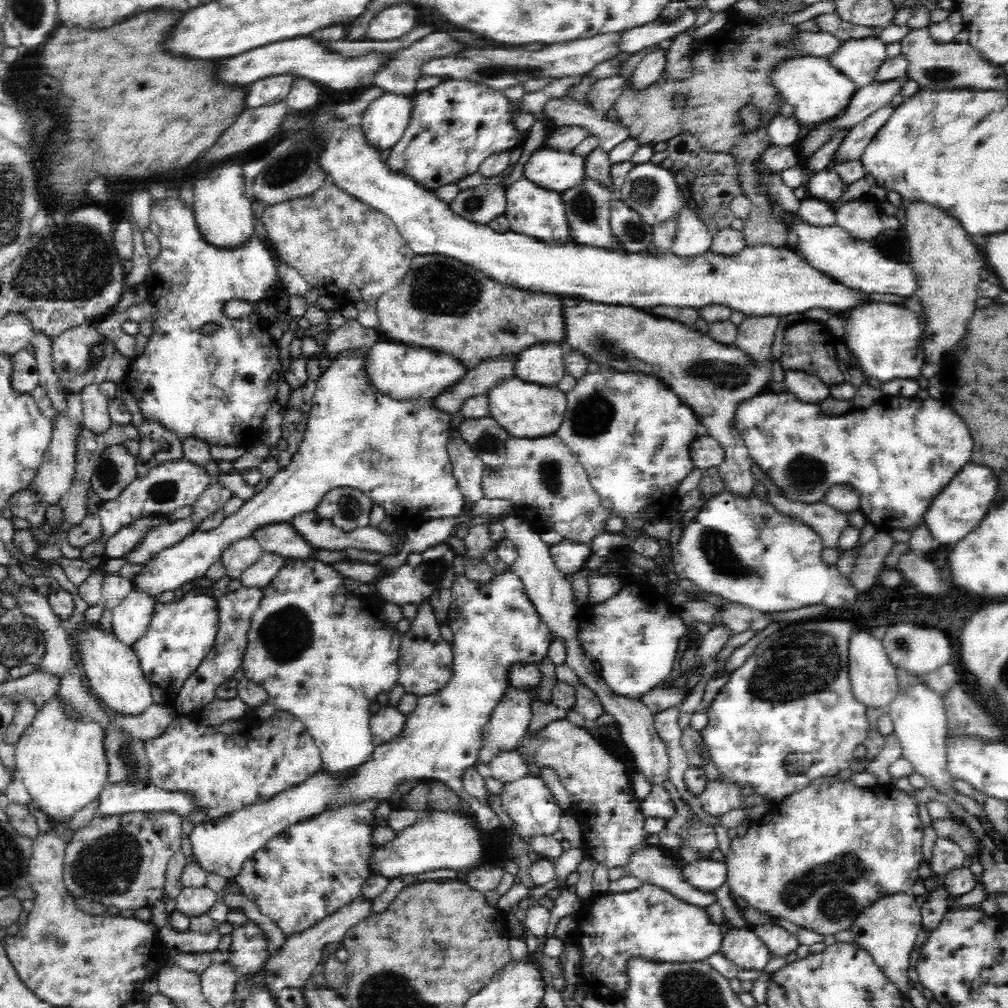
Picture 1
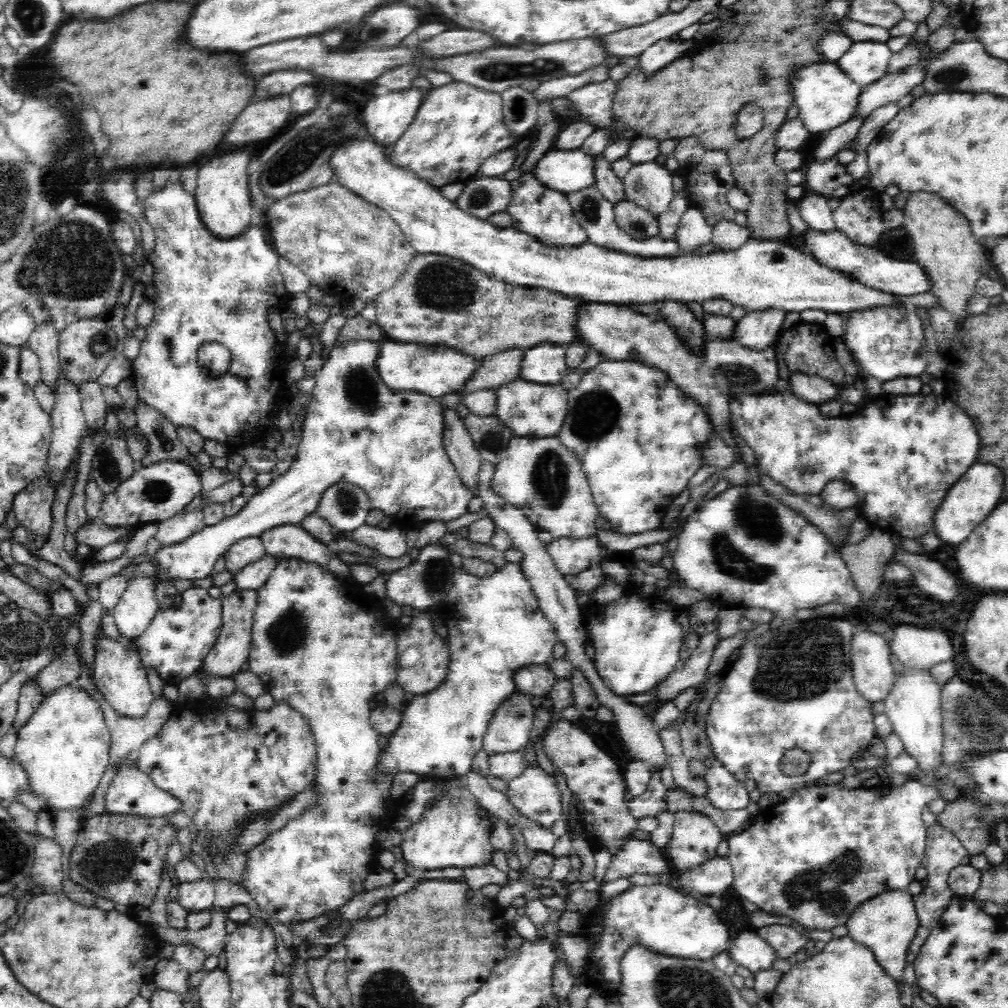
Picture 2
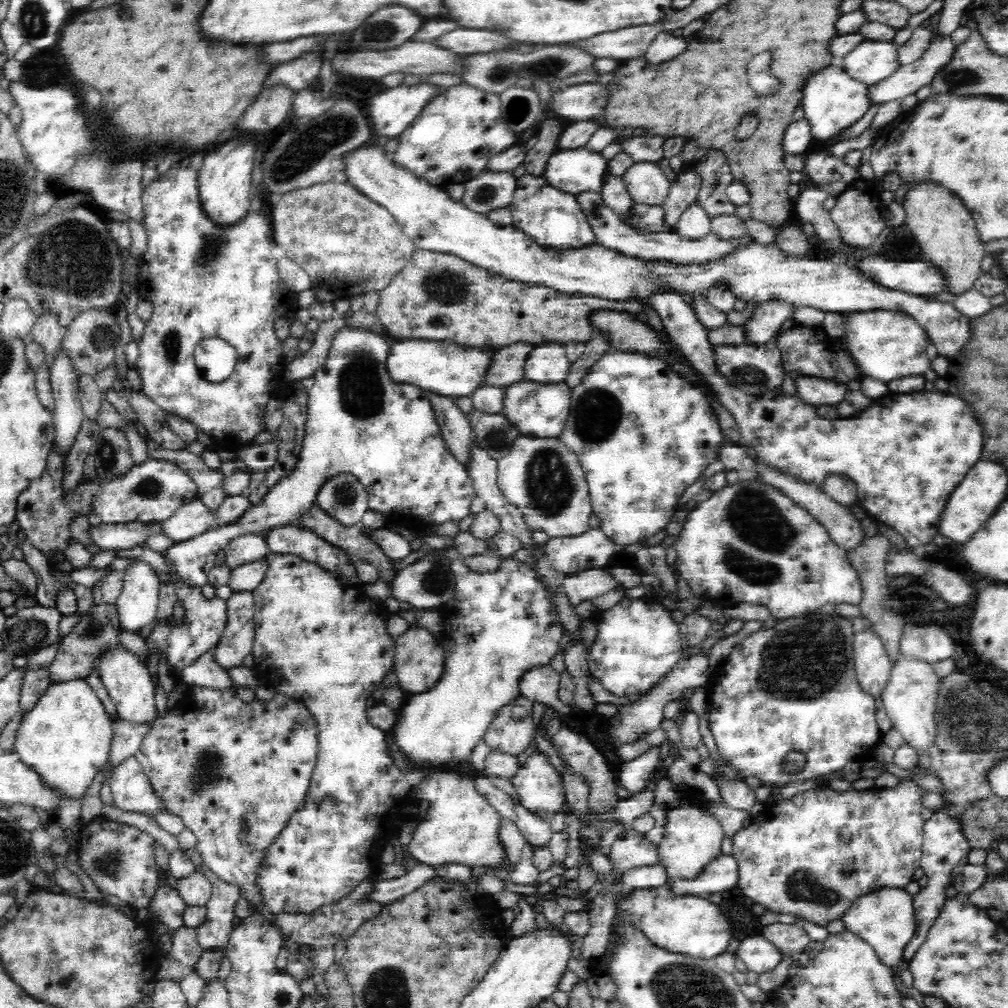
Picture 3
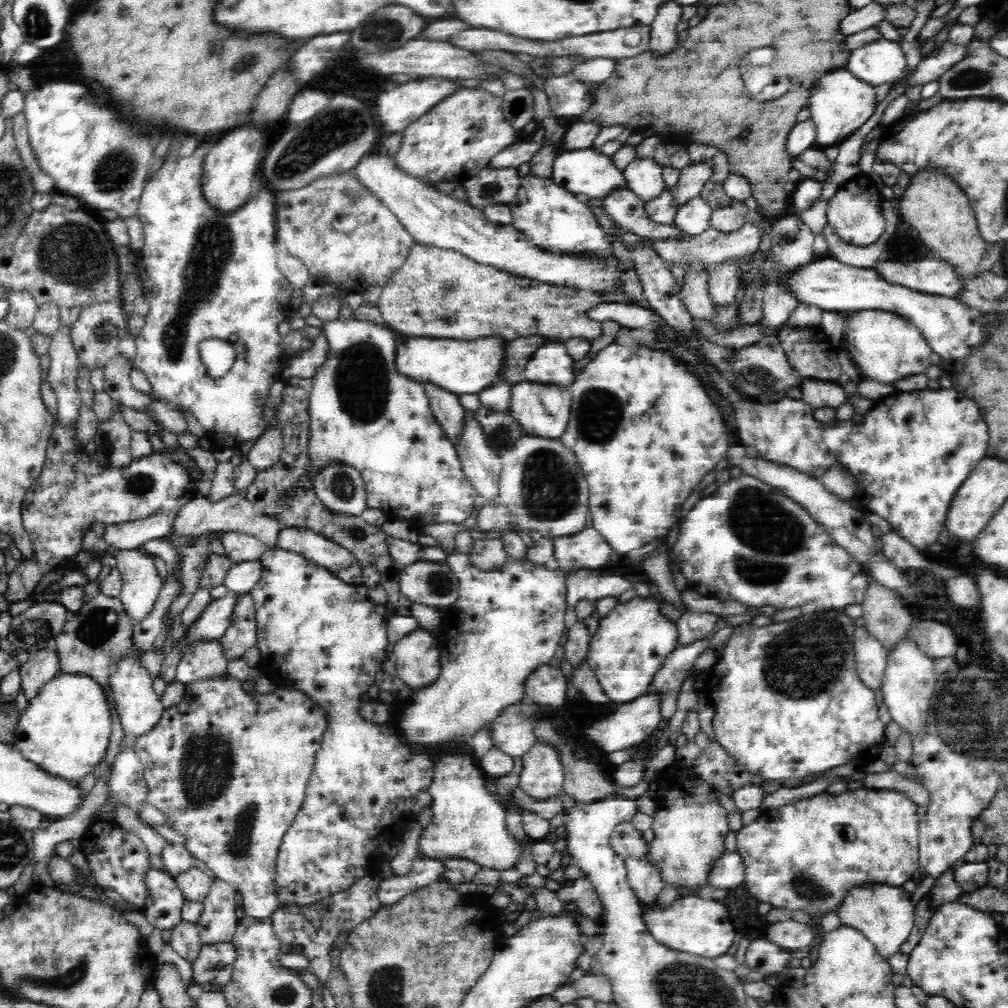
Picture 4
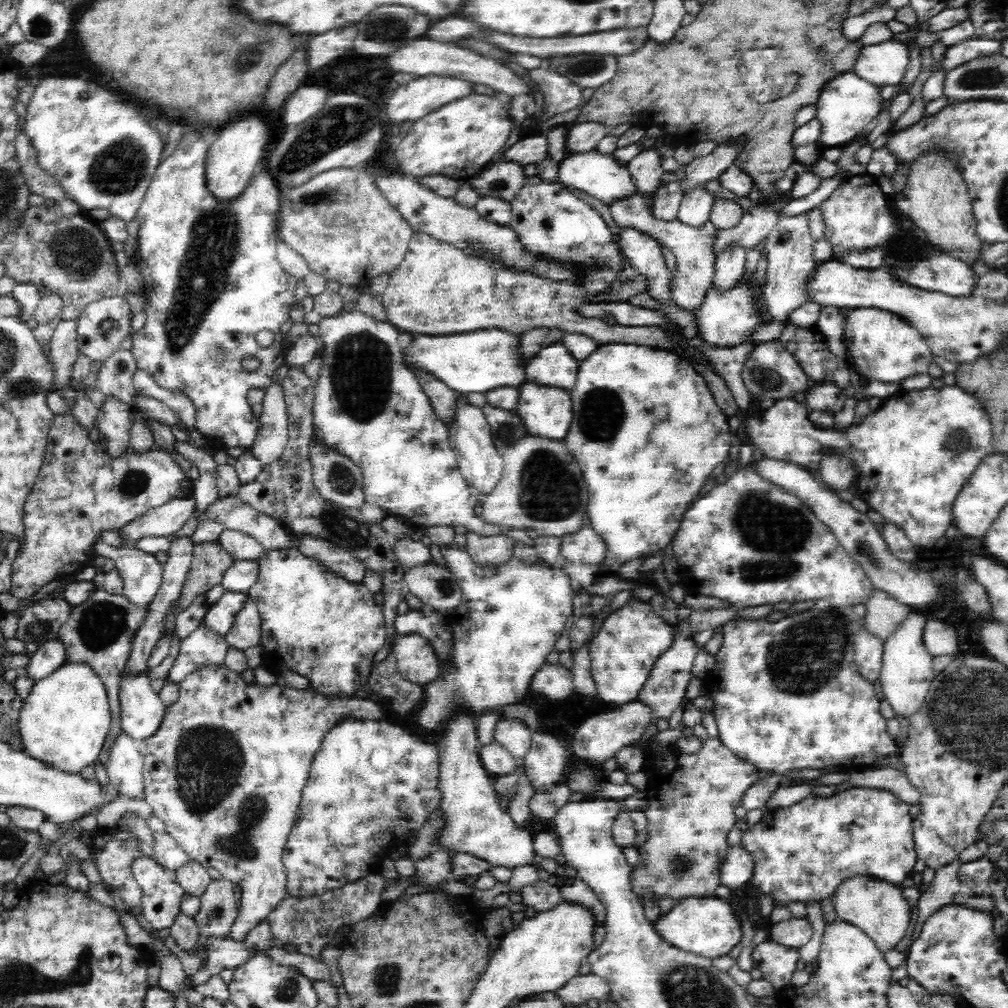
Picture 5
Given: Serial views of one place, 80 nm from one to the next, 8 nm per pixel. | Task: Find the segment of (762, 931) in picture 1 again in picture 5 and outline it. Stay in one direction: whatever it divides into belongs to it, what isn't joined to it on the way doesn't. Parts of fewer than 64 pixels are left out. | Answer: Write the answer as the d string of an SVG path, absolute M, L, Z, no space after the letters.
M795 917L770 925L768 932L770 941L793 949L804 946L813 935L811 920Z

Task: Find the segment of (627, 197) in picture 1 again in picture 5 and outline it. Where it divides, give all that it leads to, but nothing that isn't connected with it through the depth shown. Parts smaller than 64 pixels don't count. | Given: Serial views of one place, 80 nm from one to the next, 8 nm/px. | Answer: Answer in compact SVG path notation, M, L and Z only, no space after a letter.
M643 150L626 165L640 196L650 198L662 186L660 176L664 171L660 160L656 150Z

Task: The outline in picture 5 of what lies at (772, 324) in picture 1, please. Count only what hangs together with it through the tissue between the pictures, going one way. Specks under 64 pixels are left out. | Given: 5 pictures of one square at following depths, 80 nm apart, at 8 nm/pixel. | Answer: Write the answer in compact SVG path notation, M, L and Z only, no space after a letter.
M806 213L792 217L781 214L777 227L764 241L768 258L767 283L763 295L765 313L774 322L786 322L796 307L808 301L806 282L817 265L812 255L815 240L808 228Z

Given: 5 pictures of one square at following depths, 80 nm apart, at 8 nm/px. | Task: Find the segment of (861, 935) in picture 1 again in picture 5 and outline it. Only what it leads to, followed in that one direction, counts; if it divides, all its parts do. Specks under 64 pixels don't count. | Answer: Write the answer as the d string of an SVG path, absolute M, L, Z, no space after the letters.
M868 875L845 879L833 894L833 904L838 920L860 927L884 954L896 948L910 926L911 906L903 892L892 883Z

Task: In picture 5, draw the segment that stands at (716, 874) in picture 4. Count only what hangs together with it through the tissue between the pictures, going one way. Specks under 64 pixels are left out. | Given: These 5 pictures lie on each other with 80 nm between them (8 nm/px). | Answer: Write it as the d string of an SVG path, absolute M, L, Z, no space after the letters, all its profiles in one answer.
M740 845L730 847L728 854L720 862L719 885L724 885L731 890L739 889L748 883L752 876L752 857Z

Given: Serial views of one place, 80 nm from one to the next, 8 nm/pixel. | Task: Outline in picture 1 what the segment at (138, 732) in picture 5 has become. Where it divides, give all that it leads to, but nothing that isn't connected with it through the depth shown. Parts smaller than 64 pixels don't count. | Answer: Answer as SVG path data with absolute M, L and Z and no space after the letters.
M84 618L77 628L74 645L91 690L111 711L130 716L142 714L153 703L152 690L131 647L104 632L100 622L88 625Z

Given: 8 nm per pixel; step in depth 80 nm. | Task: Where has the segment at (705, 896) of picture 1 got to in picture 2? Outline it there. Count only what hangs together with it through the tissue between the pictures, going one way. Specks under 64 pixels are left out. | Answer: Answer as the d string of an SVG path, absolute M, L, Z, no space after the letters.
M632 839L629 843L626 841L621 851L613 856L604 882L607 883L610 880L629 877L633 874L646 874L658 877L658 882L668 883L674 889L703 902L702 894L694 895L691 892L681 890L681 886L676 881L678 874L676 874L676 878L673 877L671 868L669 868L668 863L665 861L660 847L657 847L651 841L638 839Z

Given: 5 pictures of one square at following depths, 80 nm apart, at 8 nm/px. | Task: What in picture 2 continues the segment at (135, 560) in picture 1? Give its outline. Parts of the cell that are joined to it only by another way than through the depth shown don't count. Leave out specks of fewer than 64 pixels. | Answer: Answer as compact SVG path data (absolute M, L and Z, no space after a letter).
M202 509L180 512L169 520L157 523L157 532L154 539L161 548L183 542L192 534L200 532L204 527L204 516Z

